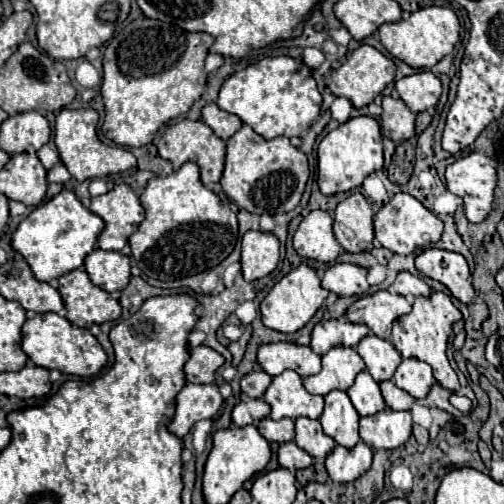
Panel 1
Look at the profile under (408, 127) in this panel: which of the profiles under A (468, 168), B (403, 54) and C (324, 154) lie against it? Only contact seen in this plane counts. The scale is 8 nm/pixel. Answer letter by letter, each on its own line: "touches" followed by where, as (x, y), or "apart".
A: apart
B: apart
C: touches (380, 127)

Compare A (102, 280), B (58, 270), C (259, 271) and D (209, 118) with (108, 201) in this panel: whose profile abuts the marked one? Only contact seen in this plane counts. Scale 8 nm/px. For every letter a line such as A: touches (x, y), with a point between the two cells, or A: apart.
A: touches (107, 250)
B: touches (102, 221)
C: apart
D: apart

